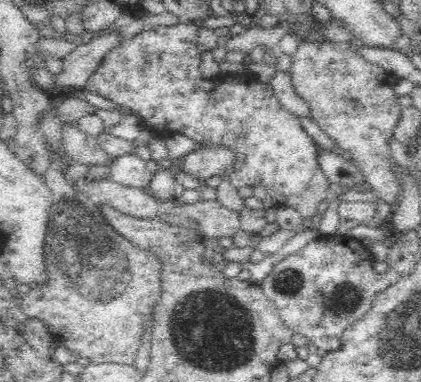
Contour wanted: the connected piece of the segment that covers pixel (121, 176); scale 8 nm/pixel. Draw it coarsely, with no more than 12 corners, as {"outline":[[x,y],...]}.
{"outline":[[128,152],[113,160],[108,177],[147,190],[147,162]]}

